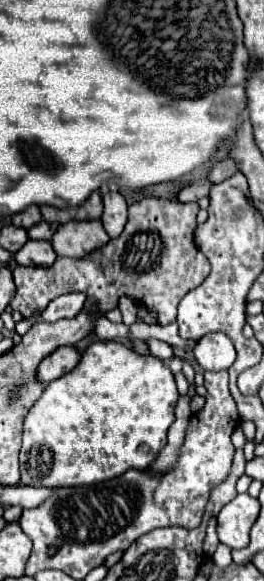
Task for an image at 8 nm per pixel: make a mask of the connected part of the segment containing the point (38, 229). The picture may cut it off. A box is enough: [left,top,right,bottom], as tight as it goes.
[27,221,53,241]

